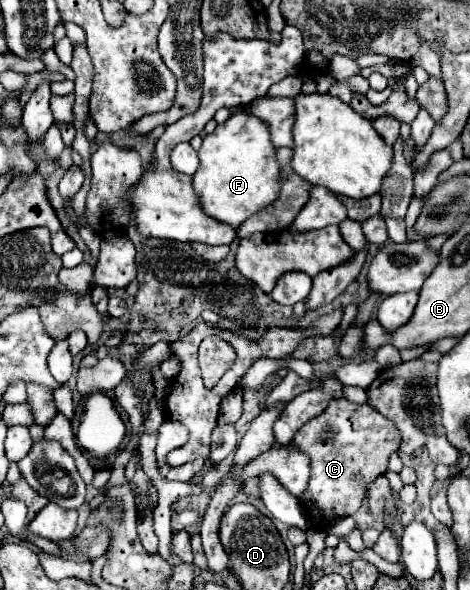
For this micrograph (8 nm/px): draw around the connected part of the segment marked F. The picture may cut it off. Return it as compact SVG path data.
M235 113L229 121L217 125L217 129L203 139L199 159L201 165L193 175L193 187L205 213L217 221L239 227L245 219L279 197L281 167L277 163L275 145L271 143L267 123L263 123L257 115Z

